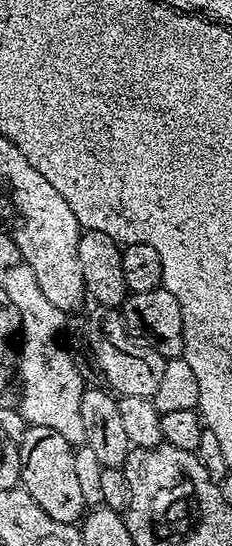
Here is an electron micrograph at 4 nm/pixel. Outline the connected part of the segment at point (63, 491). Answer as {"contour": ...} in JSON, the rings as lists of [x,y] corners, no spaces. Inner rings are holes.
{"contour":[[[43,423],[33,424],[22,442],[23,488],[36,500],[38,507],[46,511],[46,515],[67,525],[76,525],[85,516],[88,505],[82,495],[81,480],[78,479],[78,468],[75,466],[76,452],[66,435],[58,435],[58,431]]]}

